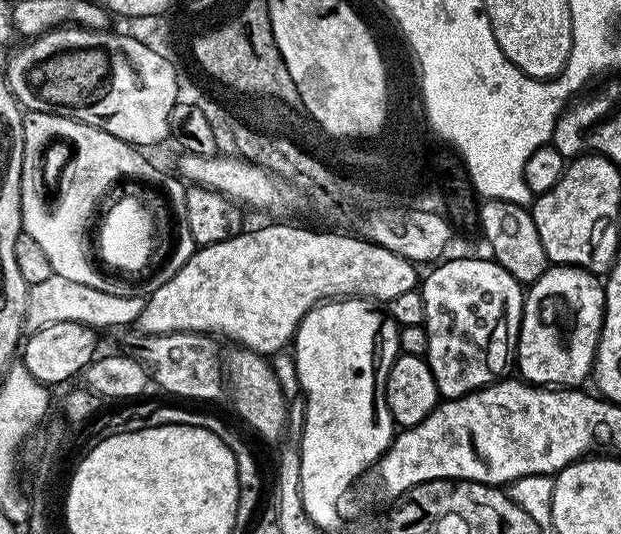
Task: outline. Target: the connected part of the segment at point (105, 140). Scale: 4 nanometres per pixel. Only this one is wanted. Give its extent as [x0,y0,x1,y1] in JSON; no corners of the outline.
[20,113,157,296]

